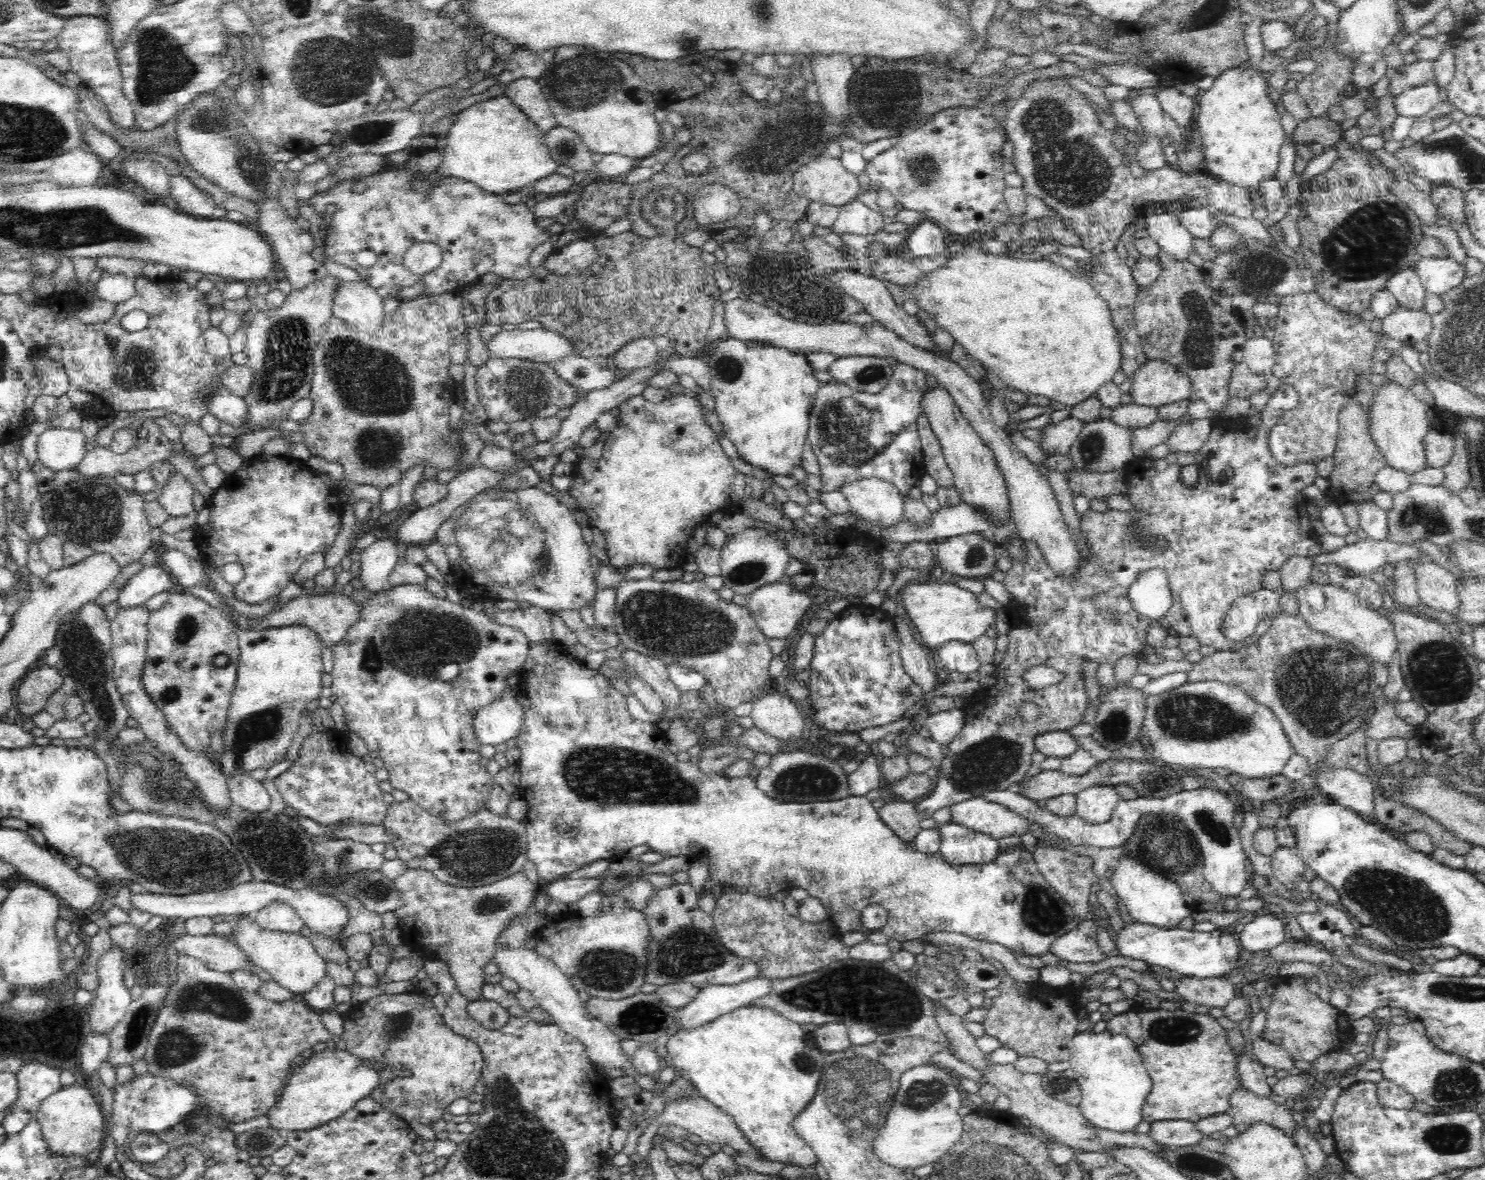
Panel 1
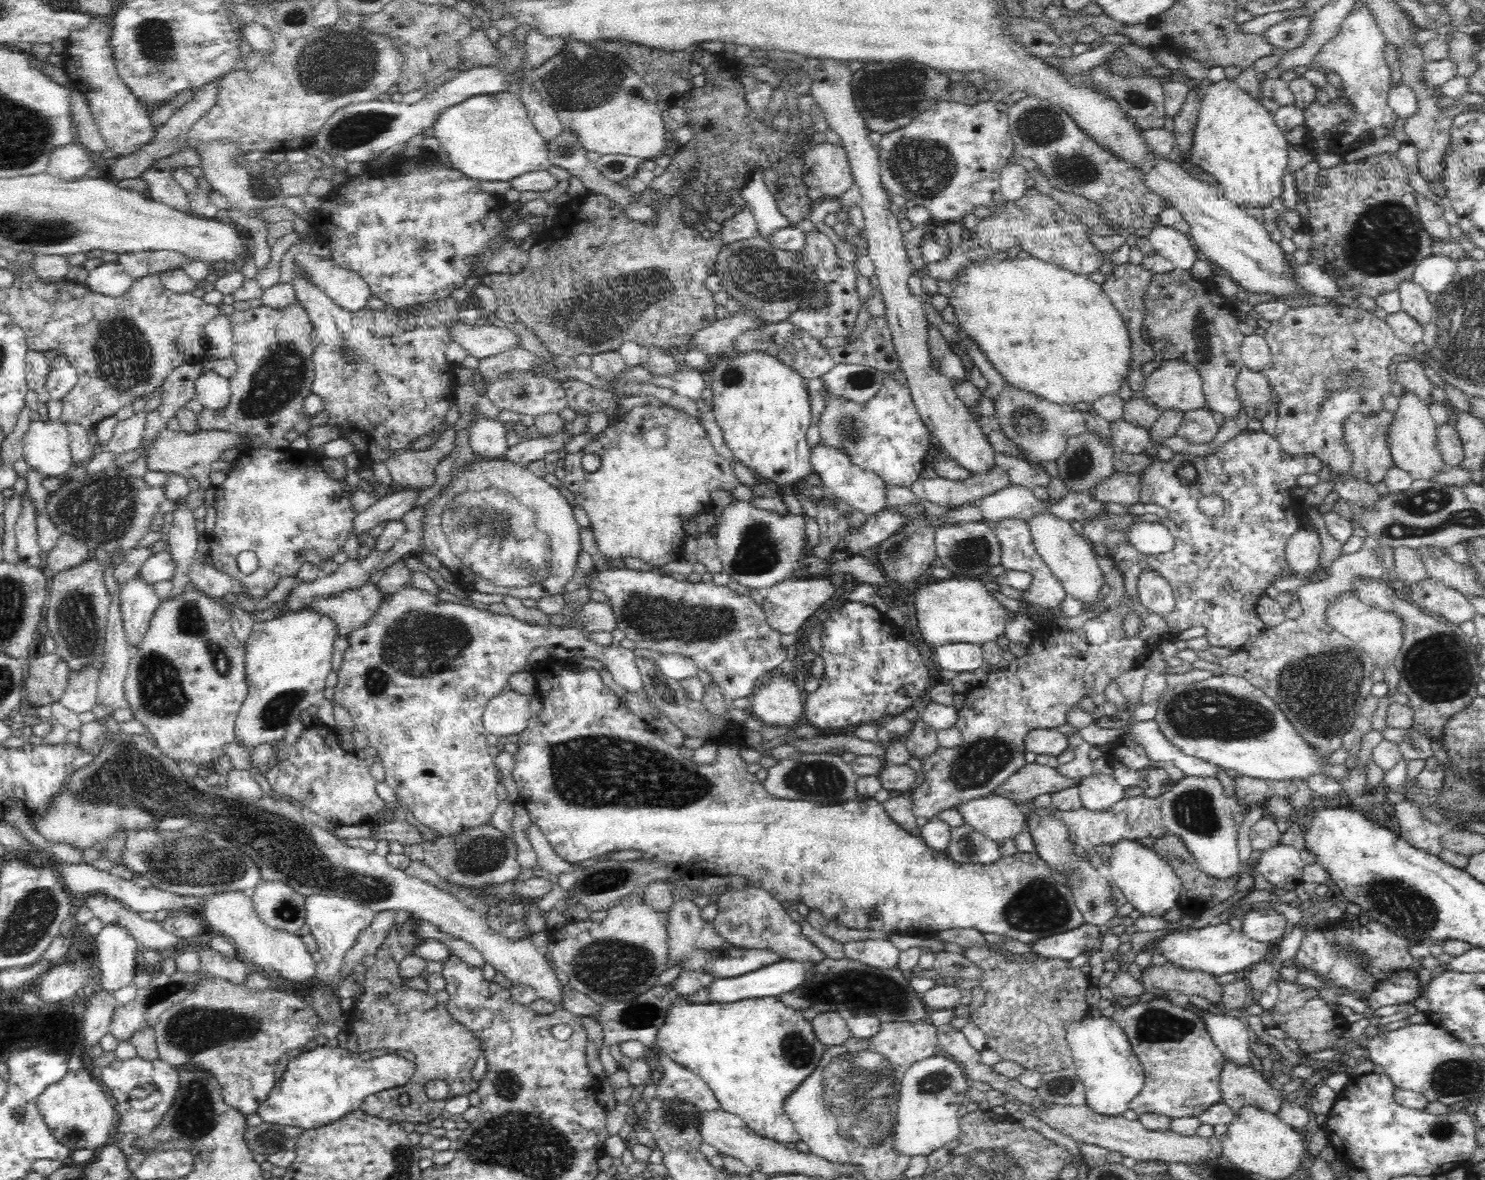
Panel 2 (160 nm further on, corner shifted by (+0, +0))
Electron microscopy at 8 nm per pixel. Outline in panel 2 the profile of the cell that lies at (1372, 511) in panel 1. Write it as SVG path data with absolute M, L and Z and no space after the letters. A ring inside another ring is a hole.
M1298 306L1289 307L1286 312L1267 328L1264 338L1270 347L1271 361L1263 373L1274 393L1278 395L1277 423L1274 436L1284 454L1290 457L1311 455L1321 460L1336 475L1336 489L1346 502L1369 512L1378 504L1380 497L1375 487L1362 480L1349 477L1349 453L1343 445L1343 428L1348 415L1364 413L1369 415L1384 409L1382 401L1391 394L1389 374L1393 368L1391 358L1398 354L1394 348L1408 346L1399 339L1384 319L1360 306Z

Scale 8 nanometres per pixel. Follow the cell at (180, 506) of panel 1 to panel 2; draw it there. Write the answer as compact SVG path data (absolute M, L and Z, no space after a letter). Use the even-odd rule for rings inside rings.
M184 498L176 499L174 506L176 508L172 510L173 523L164 532L167 542L166 549L176 564L176 576L172 578L175 594L171 598L176 598L184 590L191 588L186 569L191 562L196 561L194 557L201 536L196 531L196 517L192 515L192 510L186 504L186 500Z

